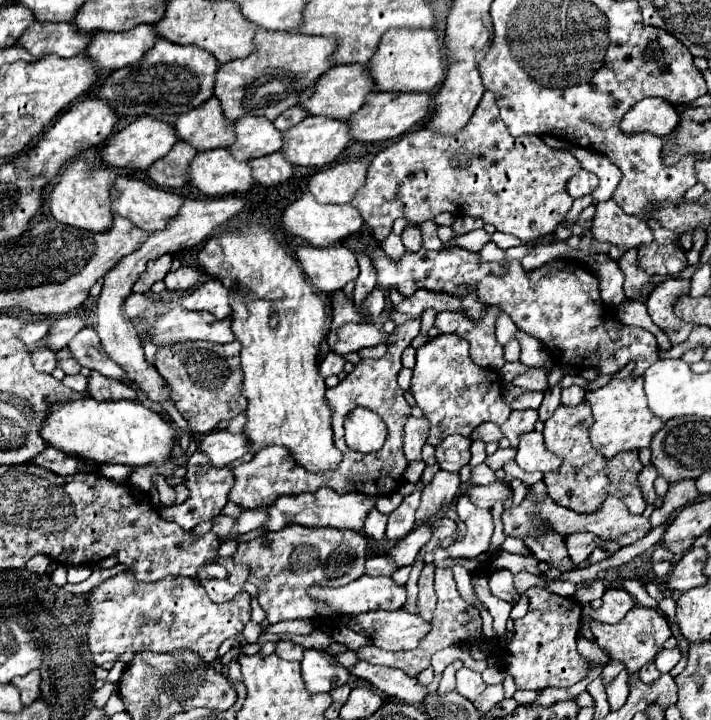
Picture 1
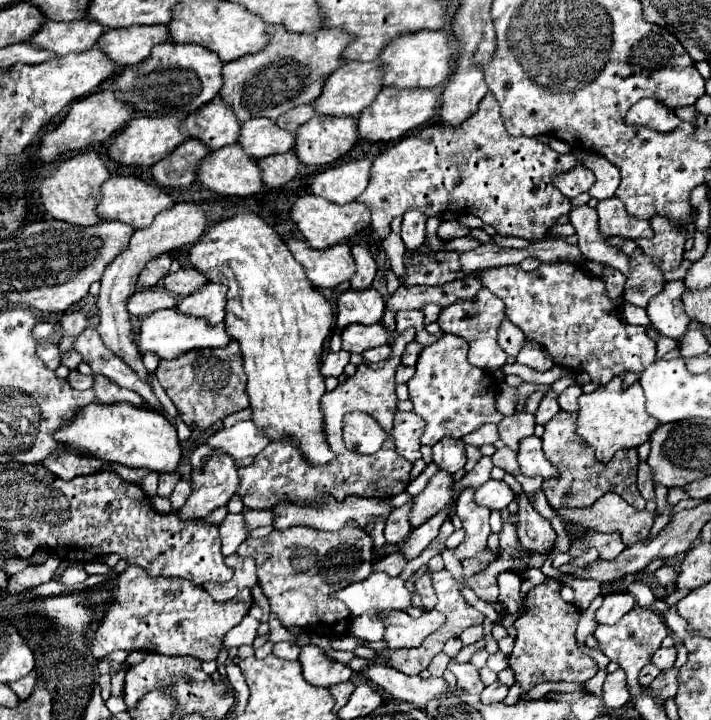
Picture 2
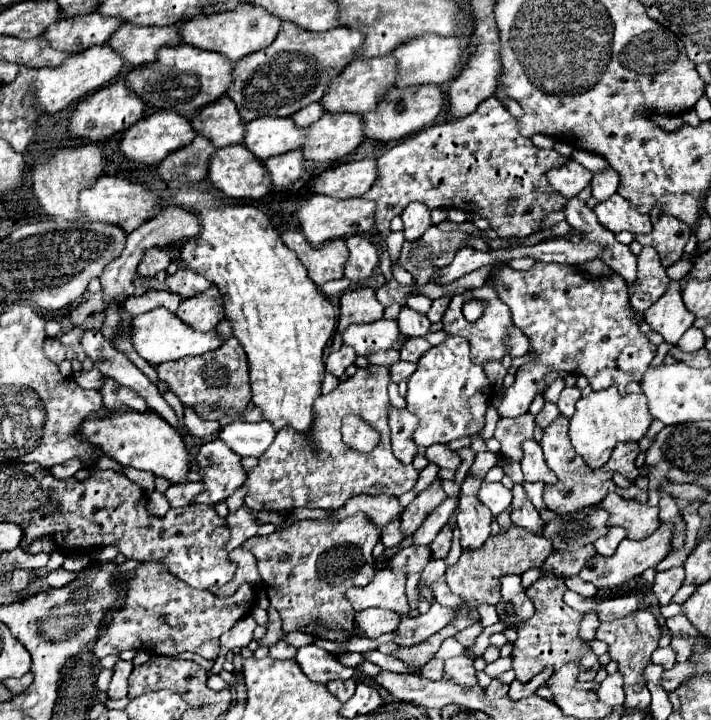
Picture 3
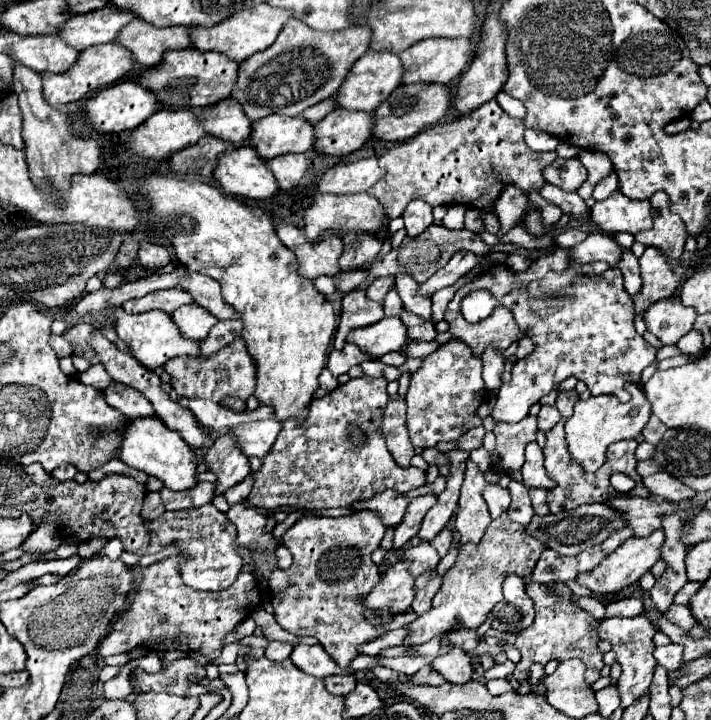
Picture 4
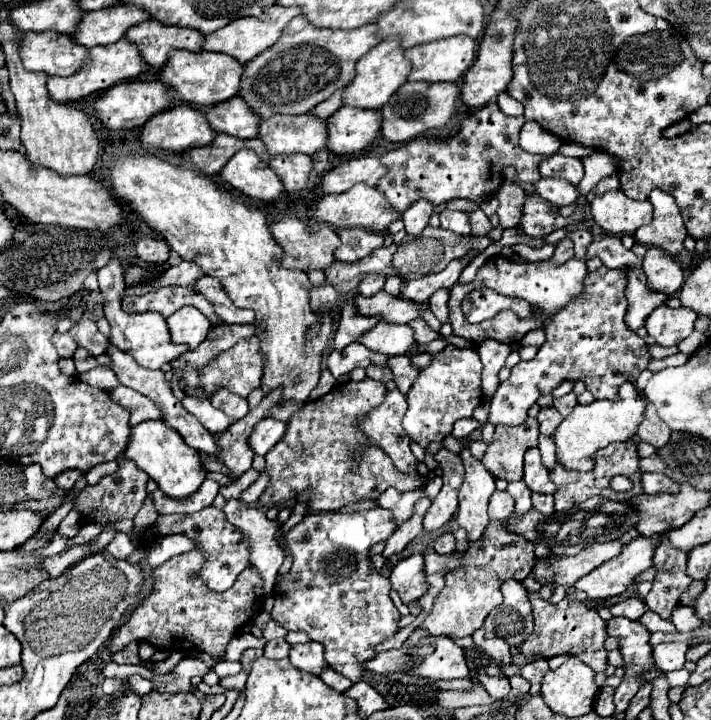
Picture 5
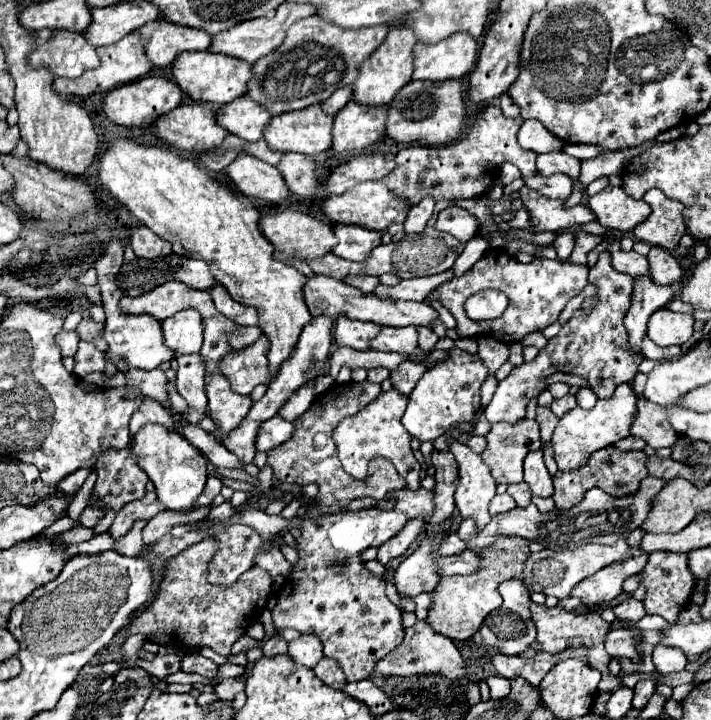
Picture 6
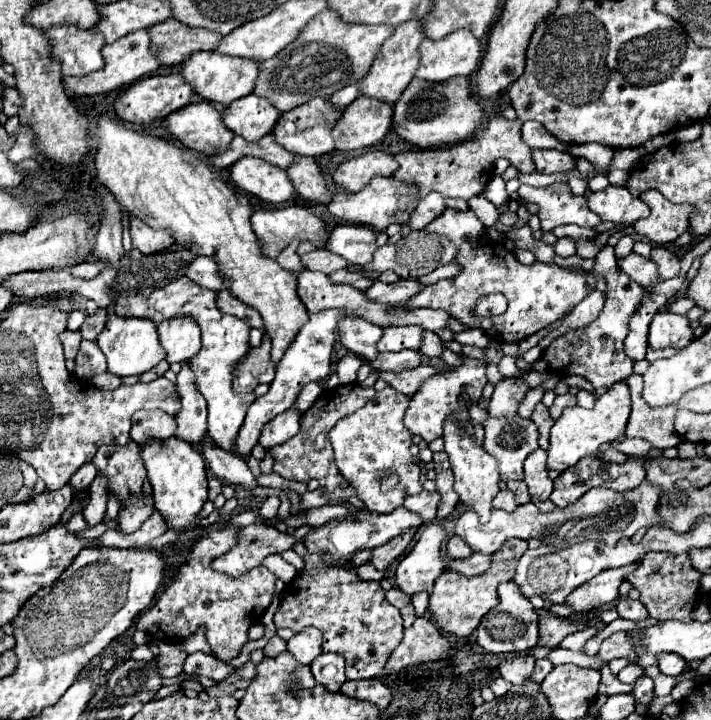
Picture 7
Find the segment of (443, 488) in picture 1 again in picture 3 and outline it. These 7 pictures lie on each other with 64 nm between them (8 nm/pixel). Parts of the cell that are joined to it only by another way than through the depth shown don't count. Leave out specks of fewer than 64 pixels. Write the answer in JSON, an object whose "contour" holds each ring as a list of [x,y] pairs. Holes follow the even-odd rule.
{"contour":[[[434,480],[432,486],[428,486],[424,492],[420,492],[404,510],[402,514],[402,538],[410,538],[420,524],[424,522],[424,518],[446,498],[440,480]]]}

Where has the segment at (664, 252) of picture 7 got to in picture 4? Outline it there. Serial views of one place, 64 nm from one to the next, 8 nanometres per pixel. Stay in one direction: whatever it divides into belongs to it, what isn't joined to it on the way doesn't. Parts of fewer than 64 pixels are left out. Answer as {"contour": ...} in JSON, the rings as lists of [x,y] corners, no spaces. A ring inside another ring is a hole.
{"contour":[[[646,248],[640,258],[640,272],[644,278],[642,290],[633,298],[635,309],[635,328],[638,334],[643,335],[646,323],[640,312],[645,311],[650,304],[670,298],[676,294],[682,278],[674,272],[672,262],[666,254],[662,254],[658,248]]]}

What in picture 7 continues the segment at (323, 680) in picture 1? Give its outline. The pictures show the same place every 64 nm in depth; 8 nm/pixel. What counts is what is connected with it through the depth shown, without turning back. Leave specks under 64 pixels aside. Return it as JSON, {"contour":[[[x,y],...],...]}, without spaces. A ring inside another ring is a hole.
{"contour":[[[306,628],[298,634],[294,634],[290,640],[288,640],[288,652],[300,662],[300,664],[310,664],[320,652],[320,630],[316,628]]]}

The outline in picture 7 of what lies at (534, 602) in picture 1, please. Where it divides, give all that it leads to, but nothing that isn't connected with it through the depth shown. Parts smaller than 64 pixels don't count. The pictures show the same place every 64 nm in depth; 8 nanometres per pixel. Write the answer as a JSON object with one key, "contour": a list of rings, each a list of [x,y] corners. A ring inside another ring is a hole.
{"contour":[[[544,608],[538,610],[538,616],[540,616],[540,646],[548,646],[548,648],[558,646],[562,642],[562,638],[566,638],[568,634],[582,630],[586,626],[600,626],[600,628],[606,626],[602,620],[592,620],[590,624],[568,624],[568,620],[558,618]],[[604,666],[602,670],[602,682],[600,682],[600,692],[606,694],[606,696],[612,696],[612,694],[632,694],[632,686],[630,684],[622,684],[612,672],[608,666]]]}

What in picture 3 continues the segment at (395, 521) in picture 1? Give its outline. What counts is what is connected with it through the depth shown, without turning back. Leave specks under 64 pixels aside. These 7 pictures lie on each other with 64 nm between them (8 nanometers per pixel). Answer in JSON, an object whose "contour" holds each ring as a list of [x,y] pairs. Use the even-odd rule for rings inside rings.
{"contour":[[[392,522],[392,526],[382,528],[382,544],[386,548],[400,544],[400,522]]]}

